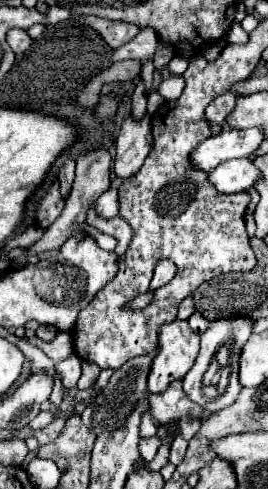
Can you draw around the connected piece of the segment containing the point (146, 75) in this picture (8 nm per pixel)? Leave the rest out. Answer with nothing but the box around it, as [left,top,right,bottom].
[111,28,158,94]

